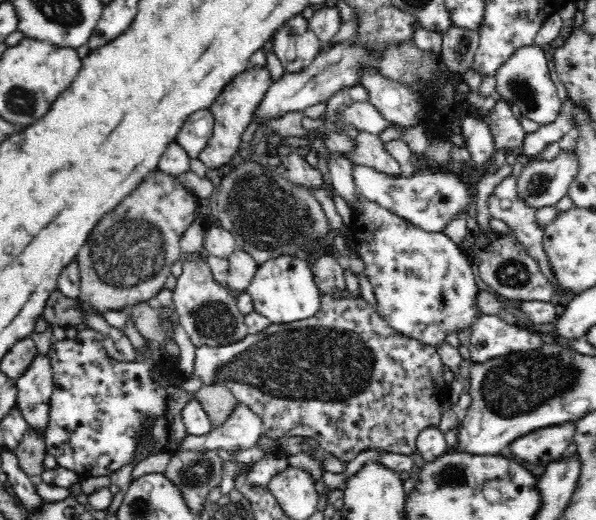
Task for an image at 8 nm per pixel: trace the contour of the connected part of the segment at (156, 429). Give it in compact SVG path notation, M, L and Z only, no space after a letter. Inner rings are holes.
M93 328L83 329L78 331L77 336L74 339L62 339L61 341L53 340L50 349L48 351L49 356L51 356L52 371L54 374L54 389L52 392L52 397L50 400L49 407L49 421L47 421L47 429L44 431L46 436L46 445L48 453L53 455L57 461L58 467L63 467L63 469L69 469L78 475L79 483L89 479L89 477L107 477L111 475L114 471L125 465L131 465L135 461L135 453L137 453L137 448L140 447L142 442L149 442L150 454L161 453L165 459L173 453L180 449L181 445L190 437L189 431L185 426L183 421L184 408L191 402L196 400L196 394L189 393L183 389L183 385L186 384L188 377L180 371L180 365L177 358L168 357L163 359L163 361L155 361L153 359L153 349L151 349L151 343L153 341L145 339L145 349L143 351L135 351L135 359L129 362L119 362L115 358L110 357L103 347L102 344L103 334L101 332L94 330Z

